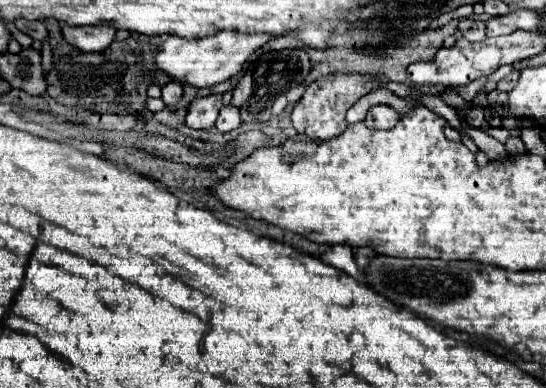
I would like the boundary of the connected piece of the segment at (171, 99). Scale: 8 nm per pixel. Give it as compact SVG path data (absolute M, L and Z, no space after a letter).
M168 82L166 86L162 86L162 100L166 102L168 108L174 108L182 98L182 84L174 84Z

